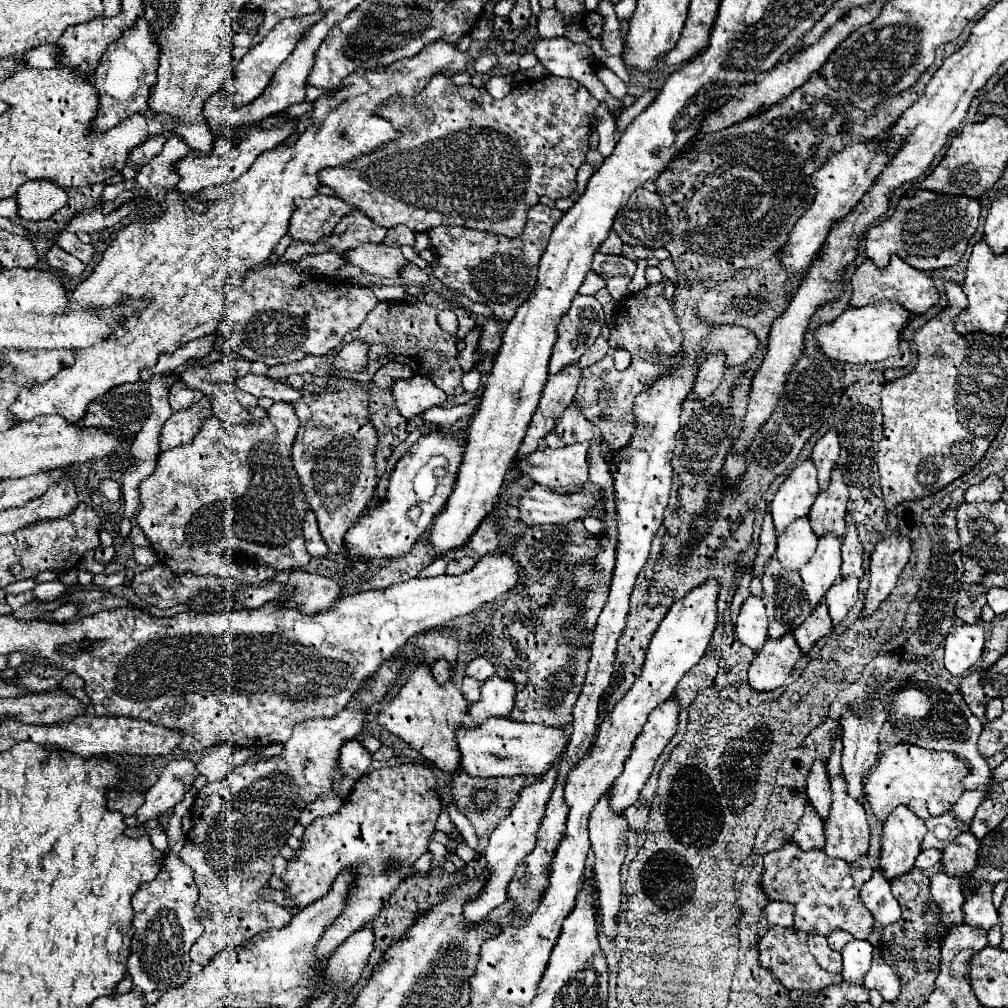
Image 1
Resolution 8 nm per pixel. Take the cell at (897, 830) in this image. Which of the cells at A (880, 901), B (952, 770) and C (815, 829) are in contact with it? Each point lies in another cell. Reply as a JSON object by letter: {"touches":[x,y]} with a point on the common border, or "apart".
{"A":{"touches":[883,873]},"B":{"touches":[916,814]},"C":"apart"}

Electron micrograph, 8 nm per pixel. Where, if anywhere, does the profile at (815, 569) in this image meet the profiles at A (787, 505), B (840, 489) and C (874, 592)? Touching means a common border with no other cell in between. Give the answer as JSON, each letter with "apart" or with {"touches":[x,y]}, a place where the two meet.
{"A":"apart","B":{"touches":[832,532]},"C":"apart"}

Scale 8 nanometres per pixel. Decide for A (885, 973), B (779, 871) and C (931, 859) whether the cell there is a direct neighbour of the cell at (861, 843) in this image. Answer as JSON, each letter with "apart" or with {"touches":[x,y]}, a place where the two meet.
{"A":"apart","B":{"touches":[842,858]},"C":"apart"}

